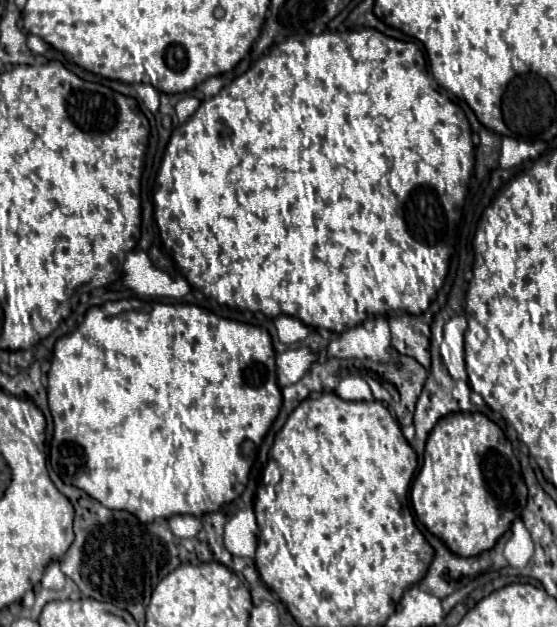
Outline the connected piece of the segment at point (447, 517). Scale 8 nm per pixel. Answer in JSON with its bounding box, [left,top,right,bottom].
[410,412,528,558]

